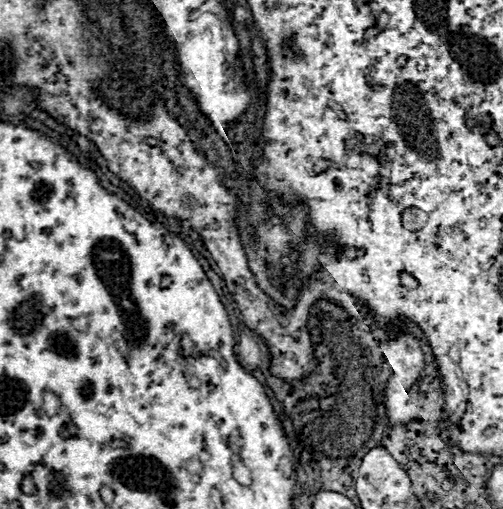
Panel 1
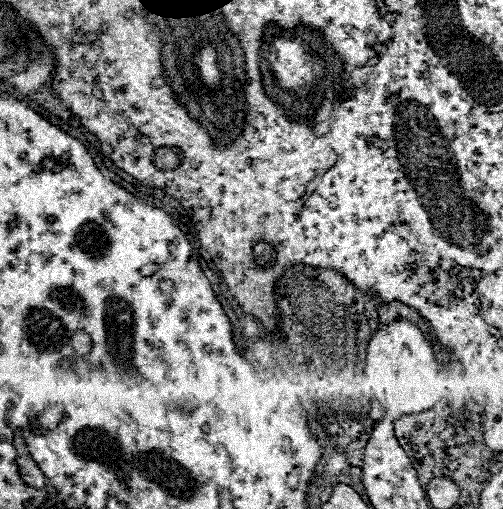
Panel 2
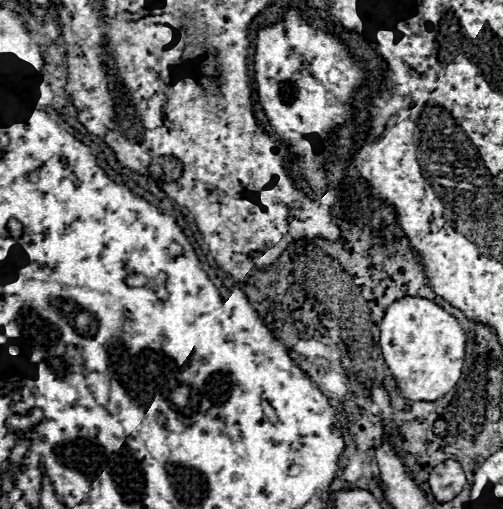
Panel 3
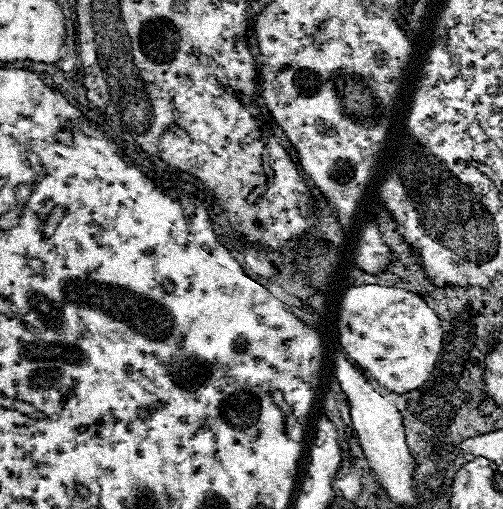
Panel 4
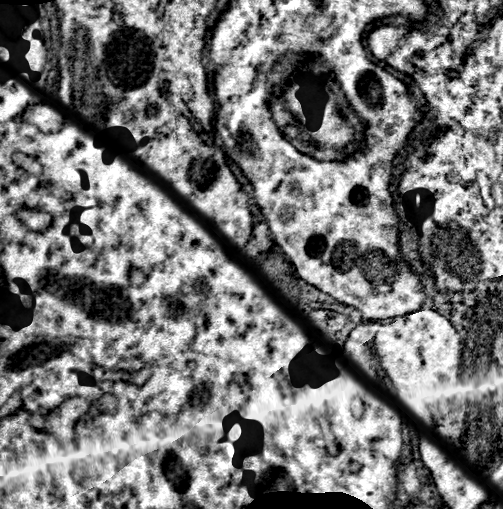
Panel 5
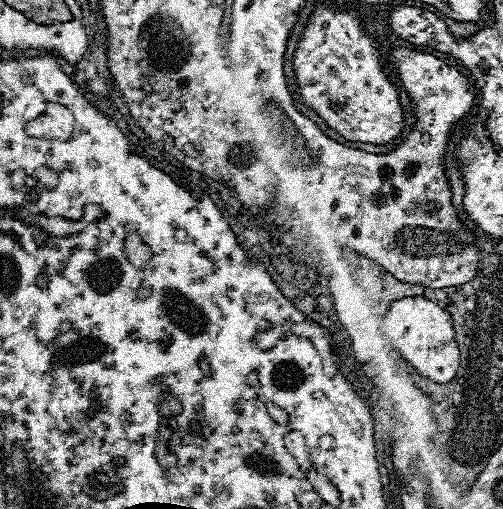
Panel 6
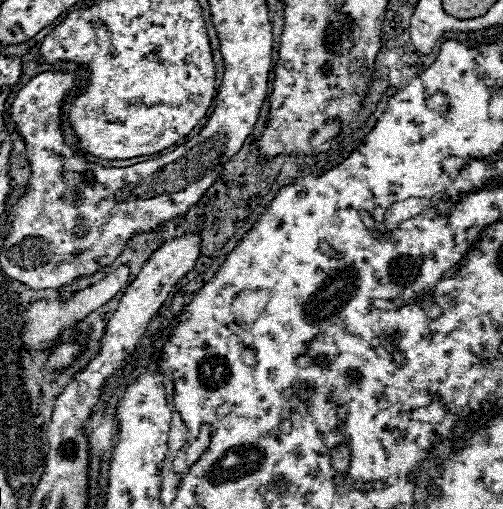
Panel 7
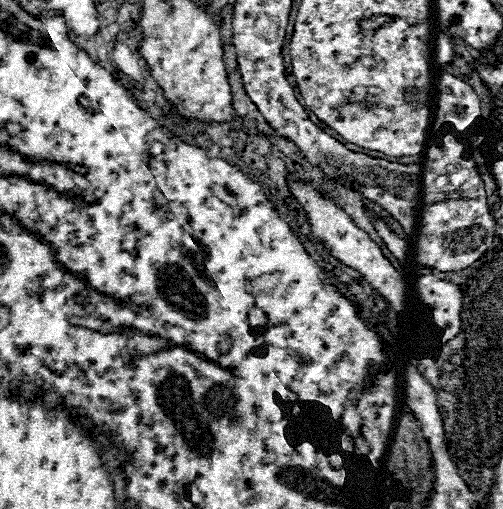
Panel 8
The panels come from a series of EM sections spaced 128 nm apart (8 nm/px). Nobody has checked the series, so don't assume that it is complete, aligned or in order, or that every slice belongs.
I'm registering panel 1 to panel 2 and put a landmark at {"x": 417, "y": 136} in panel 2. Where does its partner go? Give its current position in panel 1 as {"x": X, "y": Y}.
{"x": 416, "y": 122}

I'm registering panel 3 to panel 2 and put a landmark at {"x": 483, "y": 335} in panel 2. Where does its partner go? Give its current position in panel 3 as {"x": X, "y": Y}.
{"x": 498, "y": 326}

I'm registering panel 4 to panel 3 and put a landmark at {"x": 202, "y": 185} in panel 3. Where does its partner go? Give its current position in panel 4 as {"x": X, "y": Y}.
{"x": 218, "y": 175}

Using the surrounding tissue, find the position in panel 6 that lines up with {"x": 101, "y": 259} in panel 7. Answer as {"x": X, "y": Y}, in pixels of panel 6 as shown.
{"x": 397, "y": 253}

